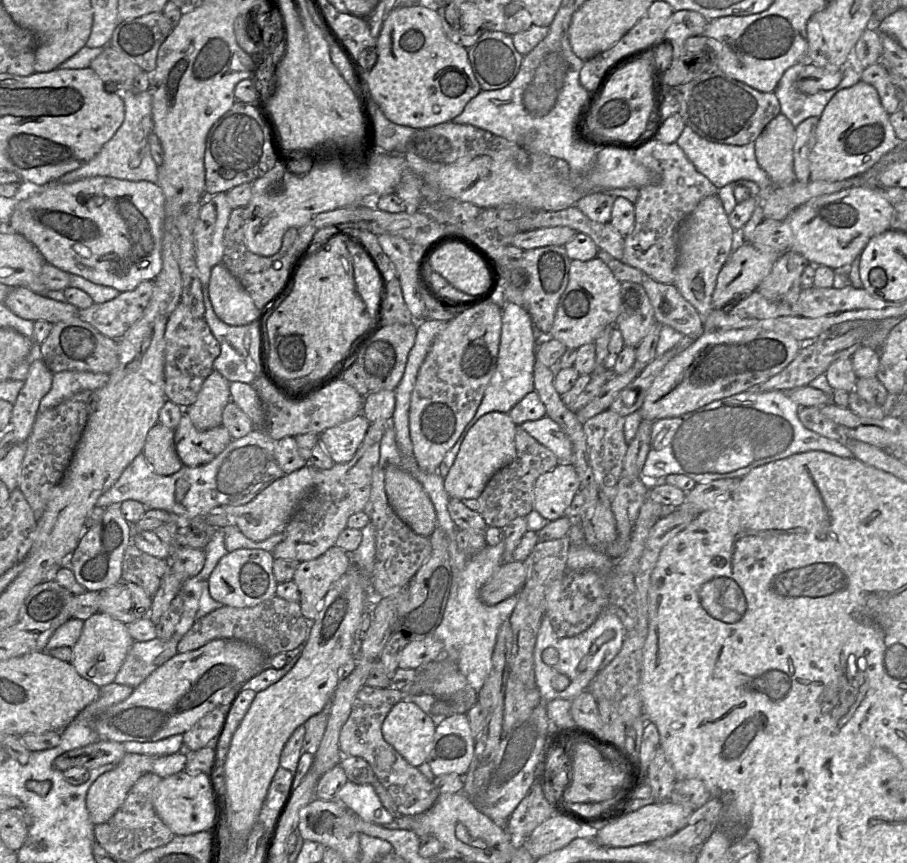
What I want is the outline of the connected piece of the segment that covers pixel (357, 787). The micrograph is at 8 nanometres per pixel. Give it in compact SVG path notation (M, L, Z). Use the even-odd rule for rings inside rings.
M347 781L338 792L337 800L366 822L383 826L395 820L383 806L372 784Z

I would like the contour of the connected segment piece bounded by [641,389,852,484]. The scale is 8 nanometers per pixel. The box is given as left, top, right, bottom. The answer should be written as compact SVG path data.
M749 389L747 391L741 392L740 394L735 394L730 397L713 401L695 411L686 413L682 416L674 417L674 418L663 418L654 421L652 425L652 432L651 432L651 448L647 455L646 462L644 463L644 466L642 468L641 477L646 479L647 482L658 483L658 482L662 482L664 478L668 475L682 474L693 479L696 482L696 484L699 484L699 483L706 483L719 479L741 478L742 476L748 474L752 469L759 467L761 465L789 457L793 454L803 453L813 450L827 452L842 458L852 457L852 453L850 452L844 441L830 440L805 428L798 418L799 408L800 406L794 401L792 401L786 392L783 391L761 392L754 389Z

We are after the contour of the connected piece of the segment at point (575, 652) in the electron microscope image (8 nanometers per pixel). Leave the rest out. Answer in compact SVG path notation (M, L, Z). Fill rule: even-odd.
M607 607L589 628L573 637L559 637L549 617L544 614L534 648L534 674L543 701L572 700L586 691L596 674L612 662L620 652L627 633L627 629L610 607ZM550 647L555 648L559 655L559 660L554 665L547 665L542 659L543 651ZM556 674L564 674L570 679L570 684L563 691L557 691L552 686L551 681Z

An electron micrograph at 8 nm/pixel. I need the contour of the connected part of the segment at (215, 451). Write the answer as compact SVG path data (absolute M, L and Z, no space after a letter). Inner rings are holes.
M184 414L174 430L174 443L183 465L198 467L214 460L230 444L232 437L222 425L199 431L190 417Z

